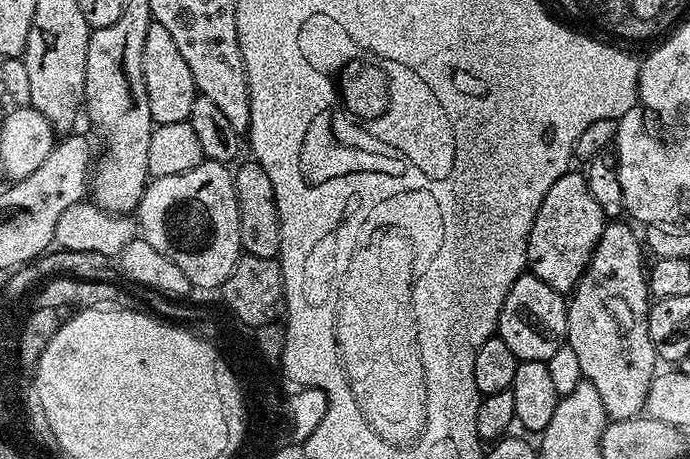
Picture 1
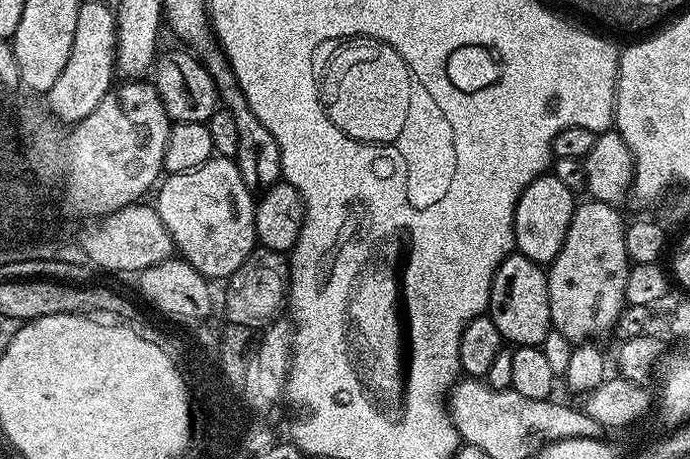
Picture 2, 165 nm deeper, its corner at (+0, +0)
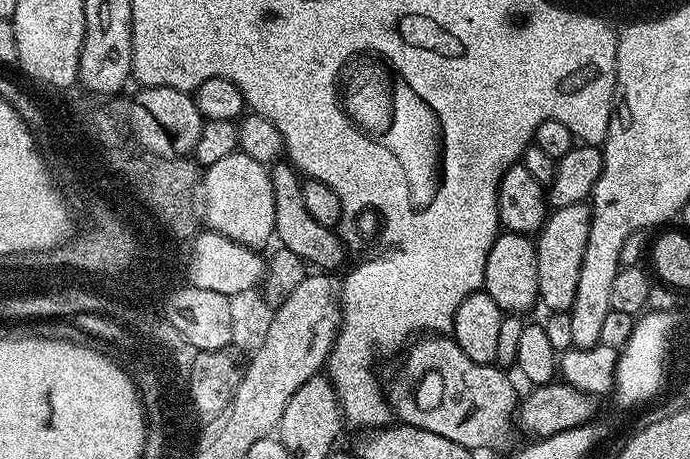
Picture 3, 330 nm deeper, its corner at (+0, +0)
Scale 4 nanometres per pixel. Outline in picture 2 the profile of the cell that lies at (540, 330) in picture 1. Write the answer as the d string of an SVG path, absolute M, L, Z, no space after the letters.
M513 251L511 256L501 262L494 274L486 314L492 319L494 326L498 326L501 341L508 343L509 340L509 345L512 346L521 344L543 345L546 334L553 331L552 319L550 318L550 298L548 297L548 278L545 269L530 258L526 258L521 252Z

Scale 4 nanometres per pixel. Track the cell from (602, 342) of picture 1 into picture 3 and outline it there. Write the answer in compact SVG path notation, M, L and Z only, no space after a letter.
M587 203L574 206L552 208L538 235L535 237L536 257L538 258L538 297L539 303L548 307L549 313L568 312L574 302L574 294L578 292L578 273L582 271L582 254L586 254L586 238L590 238L590 222L592 210Z

